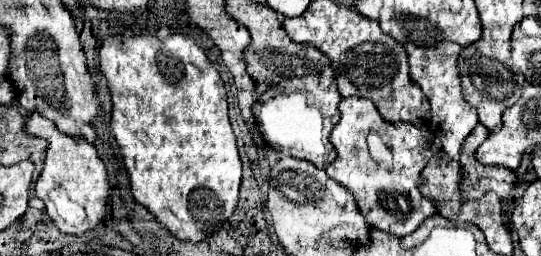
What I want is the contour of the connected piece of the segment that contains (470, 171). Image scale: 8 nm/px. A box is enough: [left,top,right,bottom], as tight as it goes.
[460,124,518,200]

